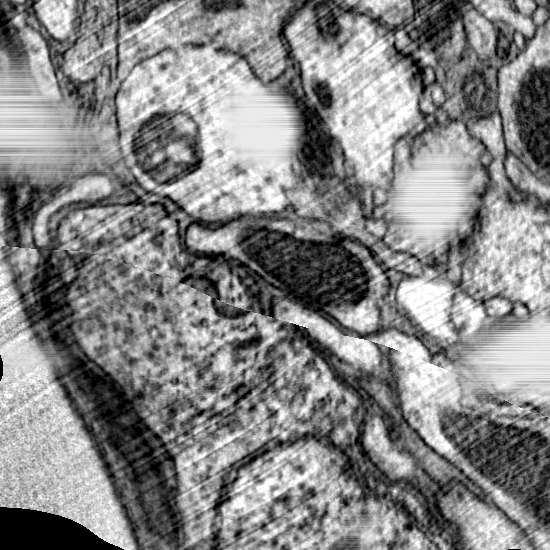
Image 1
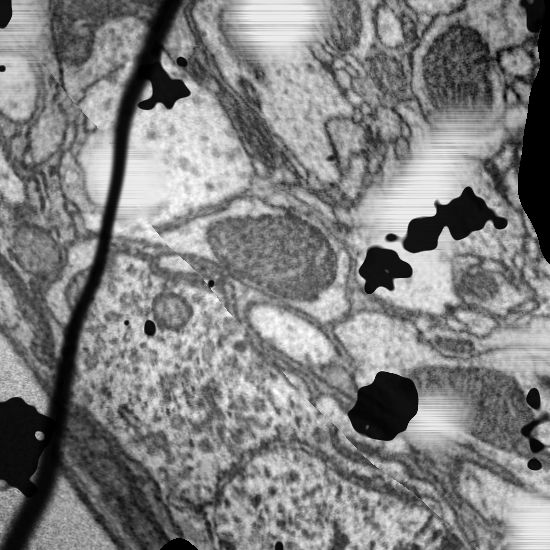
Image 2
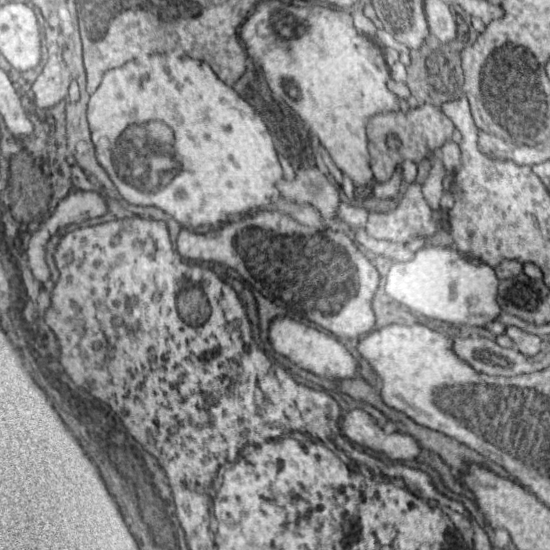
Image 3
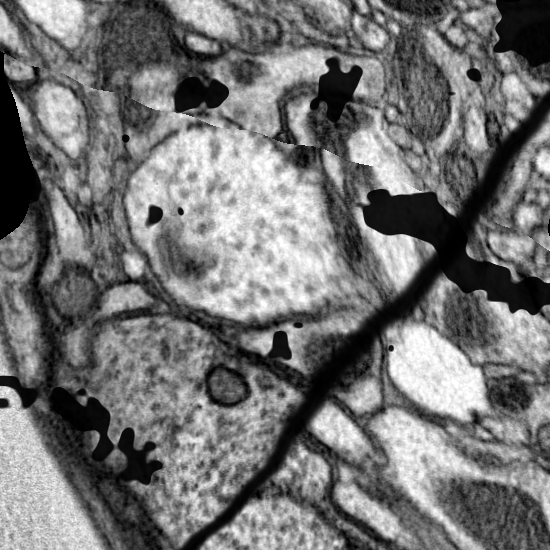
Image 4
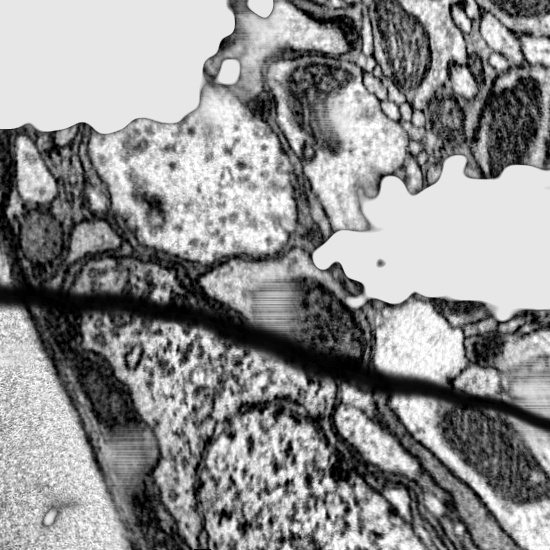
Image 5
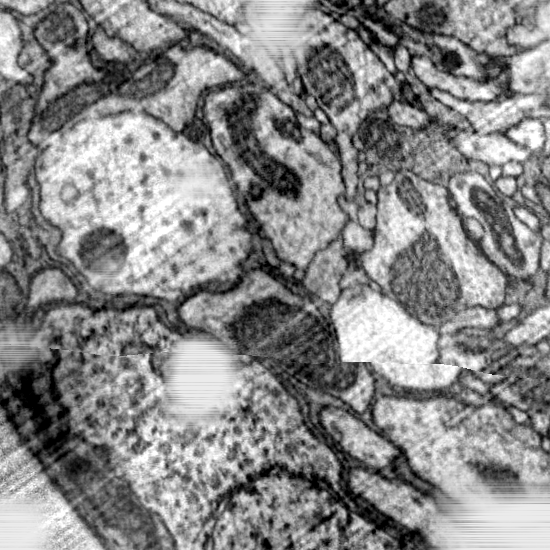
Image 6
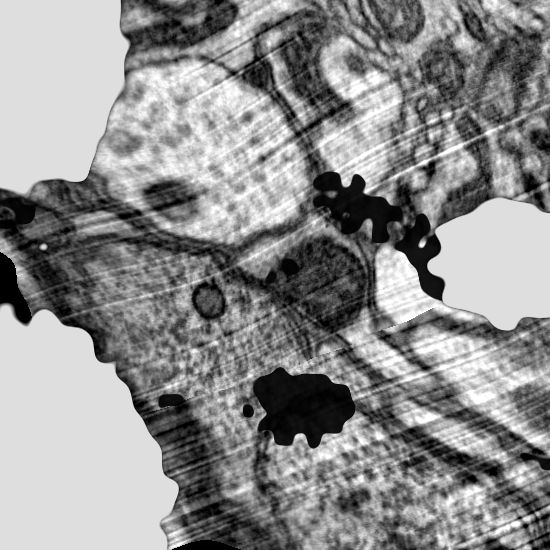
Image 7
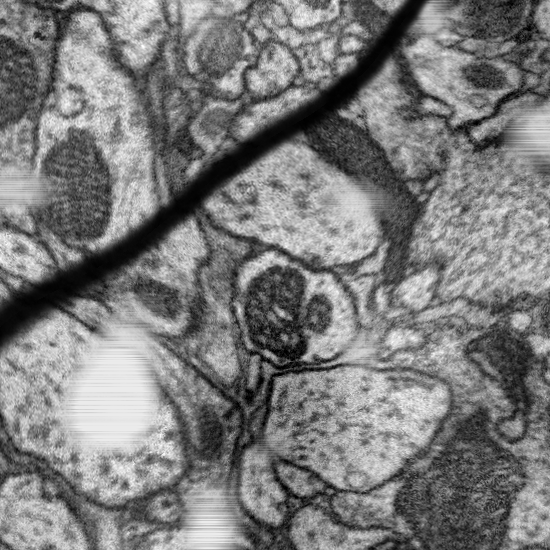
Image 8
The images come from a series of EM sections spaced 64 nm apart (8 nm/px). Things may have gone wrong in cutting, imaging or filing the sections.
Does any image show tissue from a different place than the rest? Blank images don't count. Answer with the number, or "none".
8

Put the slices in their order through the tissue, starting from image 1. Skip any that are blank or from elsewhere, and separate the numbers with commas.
1, 3, 2, 4, 5, 7, 6

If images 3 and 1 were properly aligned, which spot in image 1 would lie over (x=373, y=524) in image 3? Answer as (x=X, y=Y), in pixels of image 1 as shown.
(x=370, y=539)

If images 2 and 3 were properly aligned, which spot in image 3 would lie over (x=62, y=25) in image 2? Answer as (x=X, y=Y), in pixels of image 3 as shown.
(x=87, y=7)

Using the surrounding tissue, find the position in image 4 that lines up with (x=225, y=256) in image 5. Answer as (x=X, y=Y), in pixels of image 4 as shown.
(x=280, y=316)

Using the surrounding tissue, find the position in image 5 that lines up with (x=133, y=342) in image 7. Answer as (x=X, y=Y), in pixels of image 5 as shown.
(x=111, y=321)

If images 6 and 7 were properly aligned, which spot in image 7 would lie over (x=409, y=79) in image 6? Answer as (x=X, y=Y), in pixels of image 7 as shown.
(x=476, y=14)

